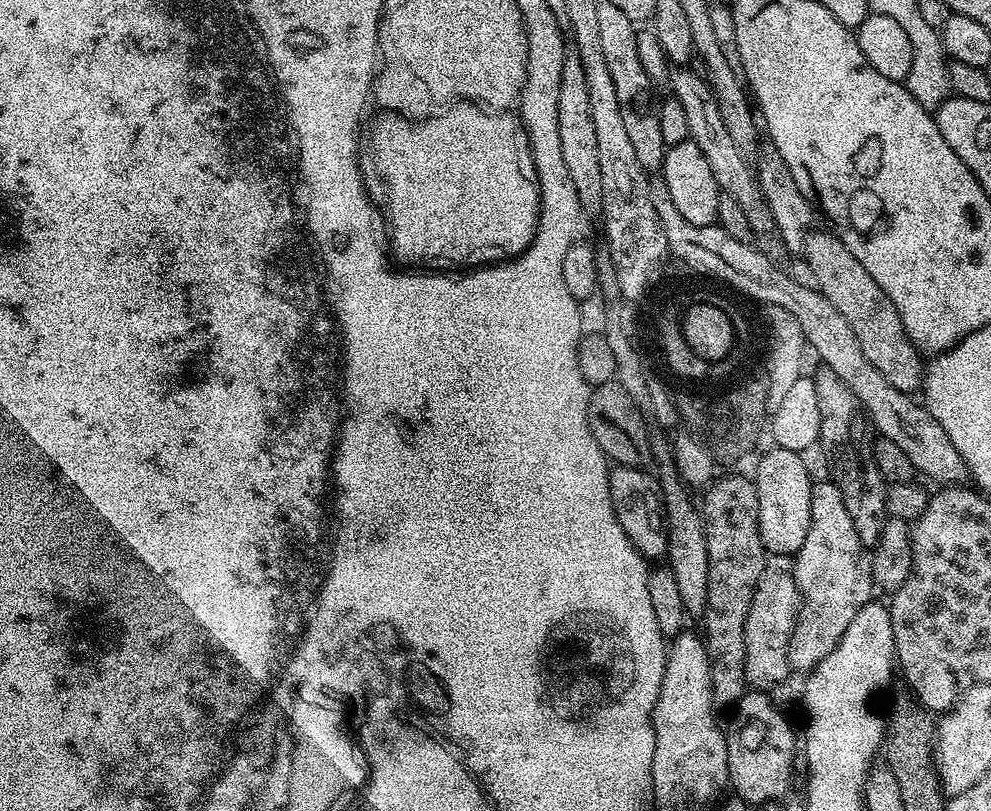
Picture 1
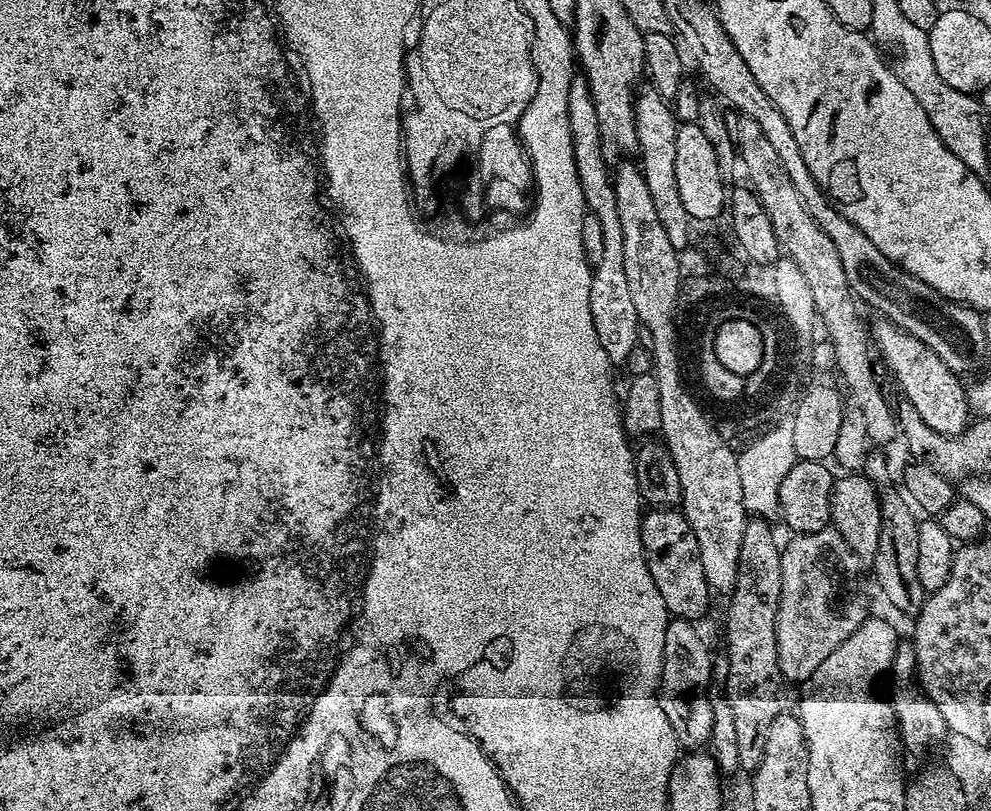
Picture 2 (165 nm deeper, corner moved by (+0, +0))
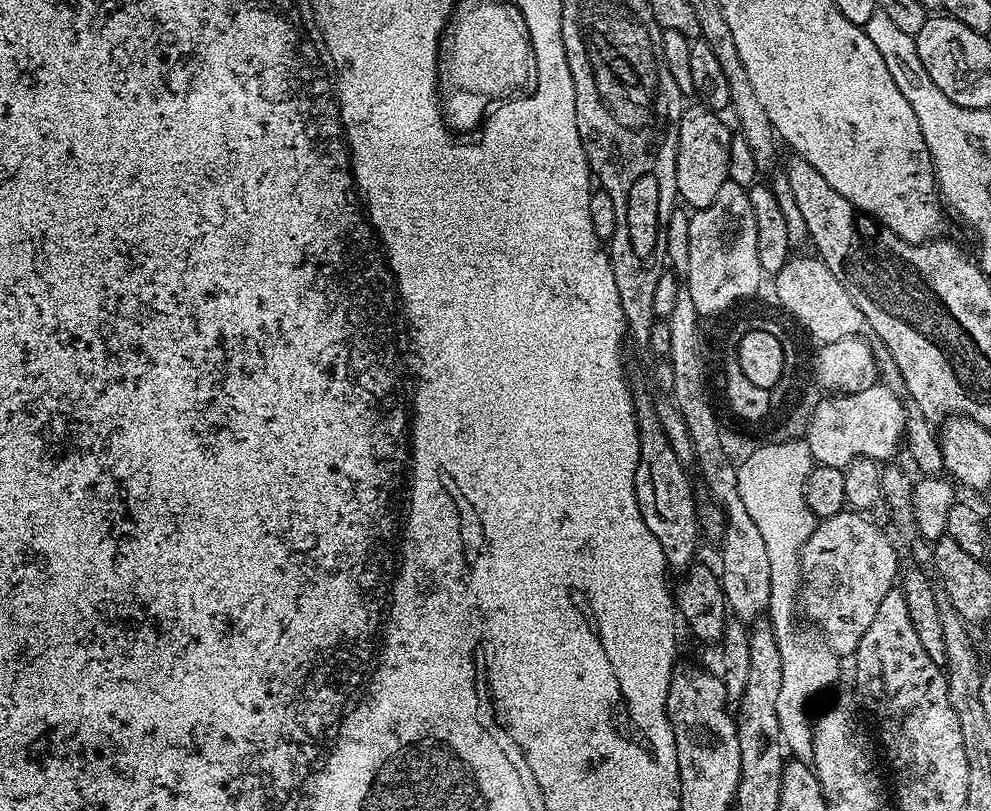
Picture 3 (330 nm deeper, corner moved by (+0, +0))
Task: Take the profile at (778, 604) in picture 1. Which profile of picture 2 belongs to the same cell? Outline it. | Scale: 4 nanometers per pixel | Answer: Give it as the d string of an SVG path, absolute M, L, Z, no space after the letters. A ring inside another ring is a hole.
M832 526L817 532L802 532L791 537L789 544L783 545L780 557L782 558L782 594L778 602L778 616L776 618L776 642L778 666L780 675L785 681L800 680L806 682L862 626L862 622L869 619L868 600L858 593L852 592L848 580L840 567L850 560L850 549L843 538Z

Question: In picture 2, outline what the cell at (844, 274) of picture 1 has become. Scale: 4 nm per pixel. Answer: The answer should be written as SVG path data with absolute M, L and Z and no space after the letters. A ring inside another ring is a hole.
M877 319L877 324L870 328L870 340L880 351L886 367L892 371L898 387L904 391L903 399L914 410L918 410L918 418L930 426L930 430L938 430L938 434L956 436L964 431L970 423L970 409L968 407L968 395L965 385L960 385L961 377L934 354L928 346L918 342L906 330L891 324L889 320Z

